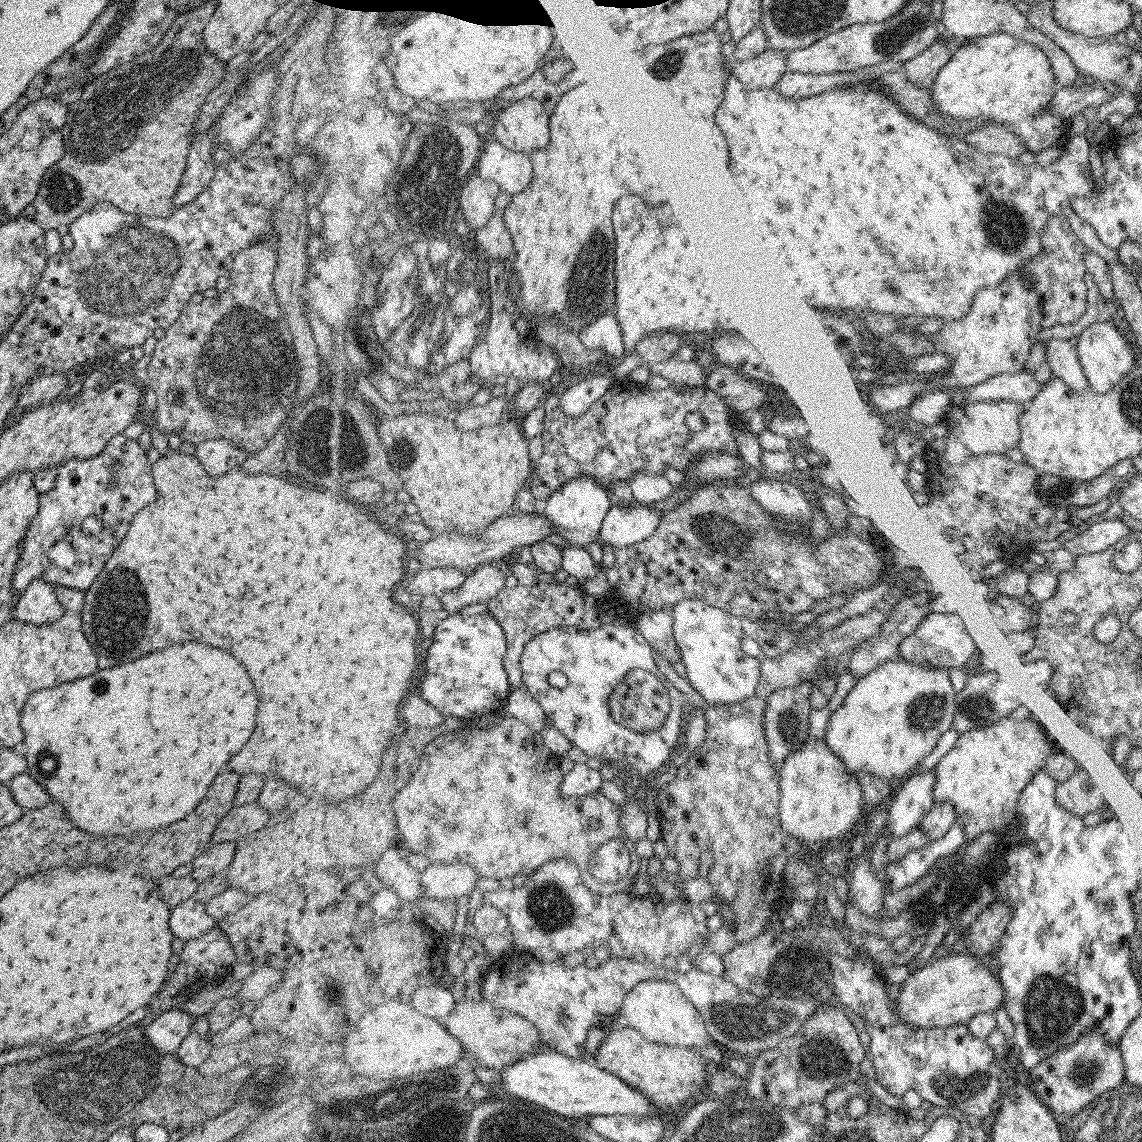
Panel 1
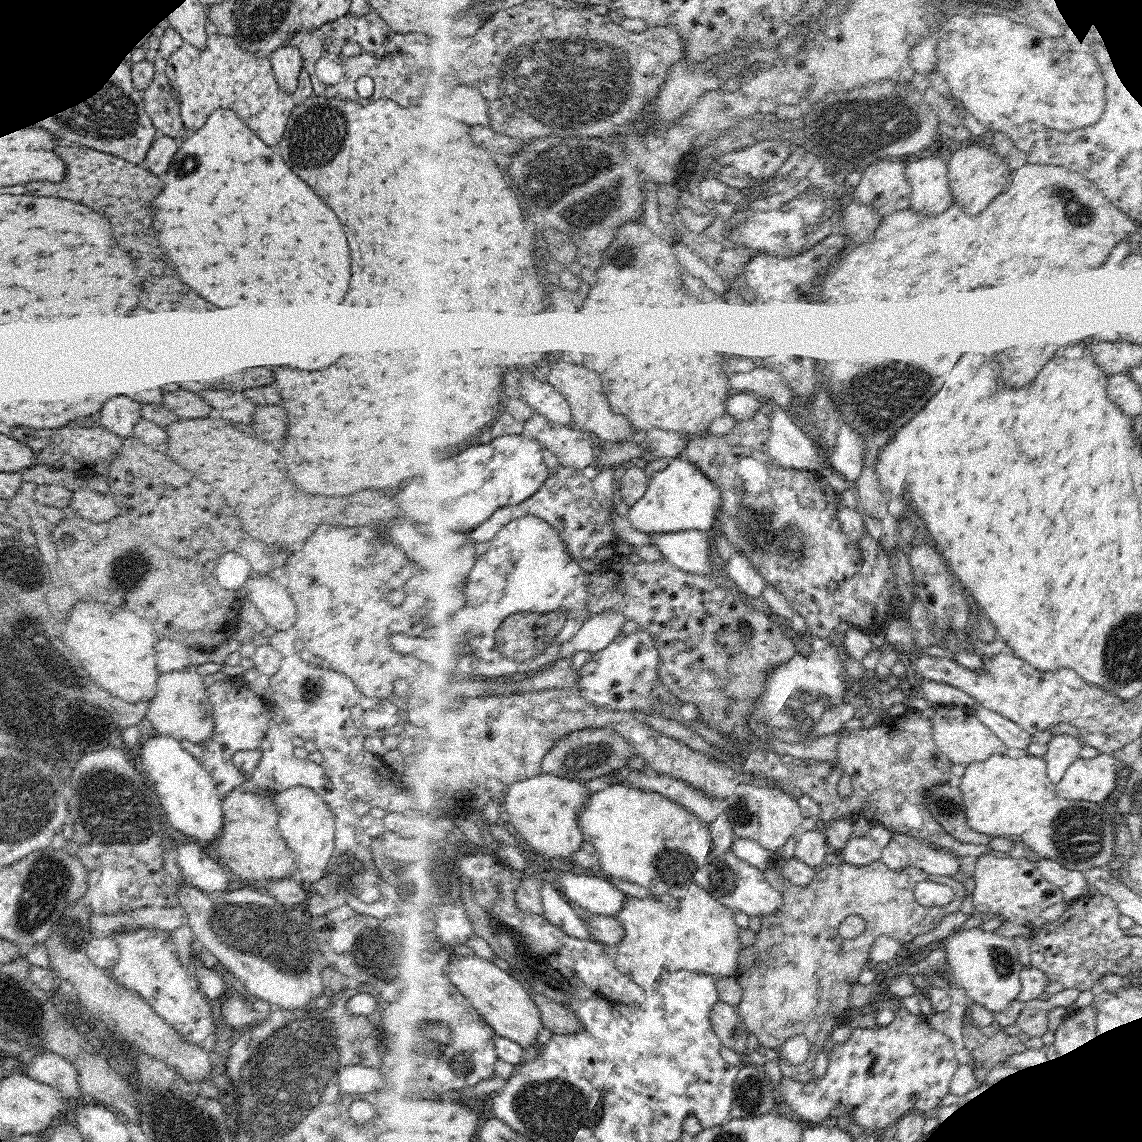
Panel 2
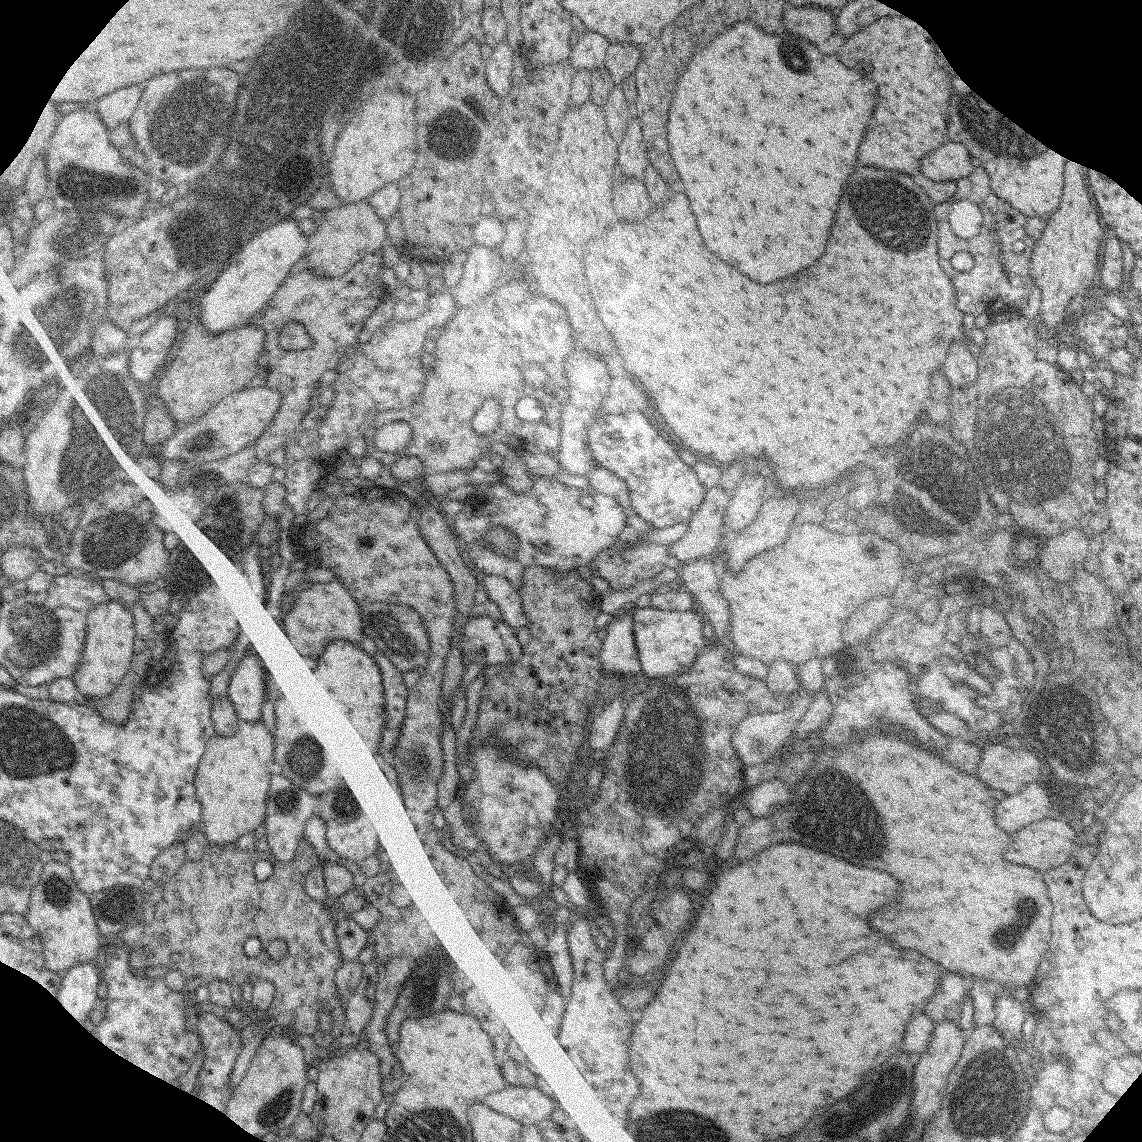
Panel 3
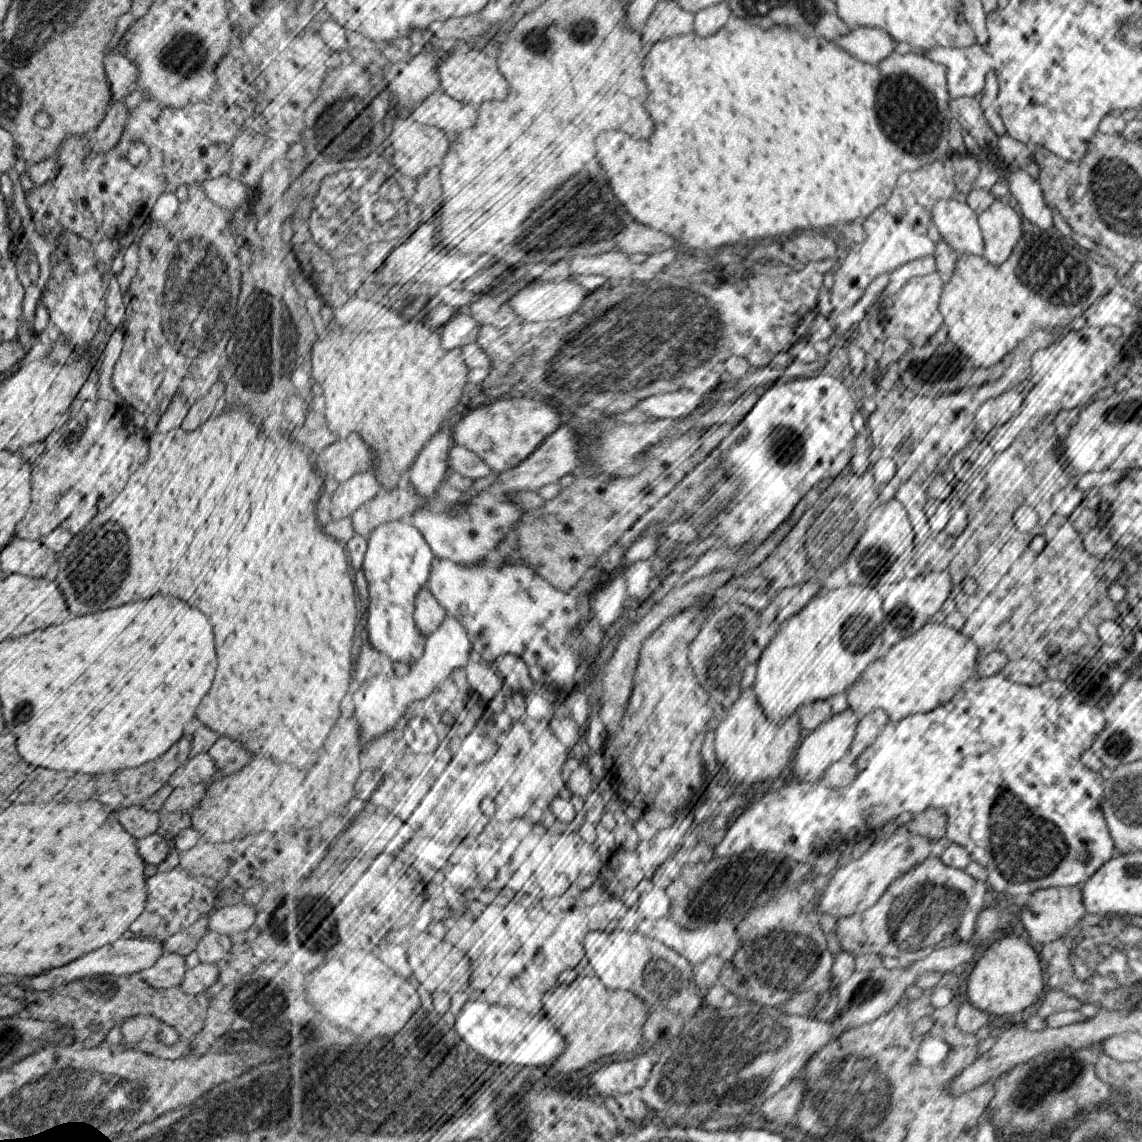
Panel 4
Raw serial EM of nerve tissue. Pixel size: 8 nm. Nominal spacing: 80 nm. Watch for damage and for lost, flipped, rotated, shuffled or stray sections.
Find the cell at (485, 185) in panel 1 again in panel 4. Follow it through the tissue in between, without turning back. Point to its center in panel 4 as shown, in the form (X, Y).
(420, 148)

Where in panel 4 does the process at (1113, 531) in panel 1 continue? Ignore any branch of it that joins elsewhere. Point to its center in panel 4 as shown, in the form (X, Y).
(1005, 408)

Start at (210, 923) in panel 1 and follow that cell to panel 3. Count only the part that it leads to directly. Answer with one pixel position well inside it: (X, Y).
(590, 51)

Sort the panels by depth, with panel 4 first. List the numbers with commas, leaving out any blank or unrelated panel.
4, 3, 2, 1

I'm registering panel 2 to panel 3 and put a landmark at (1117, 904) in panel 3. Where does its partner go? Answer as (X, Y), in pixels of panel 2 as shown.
(1081, 100)

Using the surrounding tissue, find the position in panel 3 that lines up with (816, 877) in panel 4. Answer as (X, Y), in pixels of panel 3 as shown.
(151, 601)

